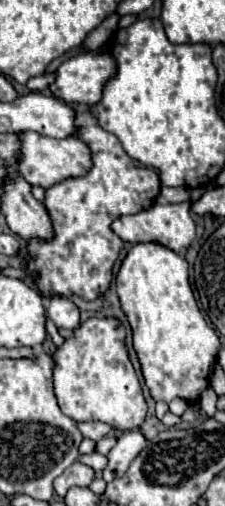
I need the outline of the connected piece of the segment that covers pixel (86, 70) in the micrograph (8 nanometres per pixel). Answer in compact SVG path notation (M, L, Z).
M80 53L56 69L56 79L50 85L54 97L76 103L94 105L102 97L106 79L114 75L114 59L106 53Z

